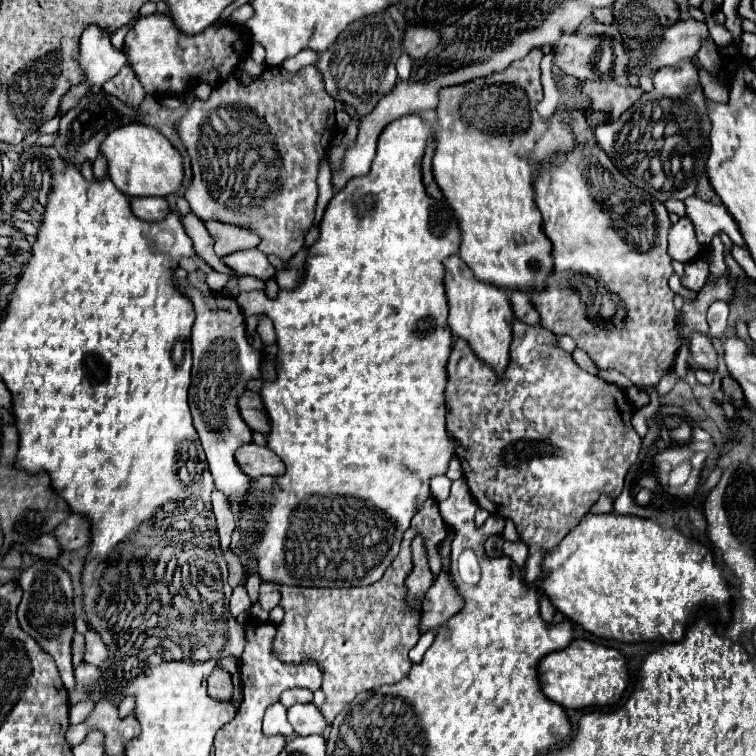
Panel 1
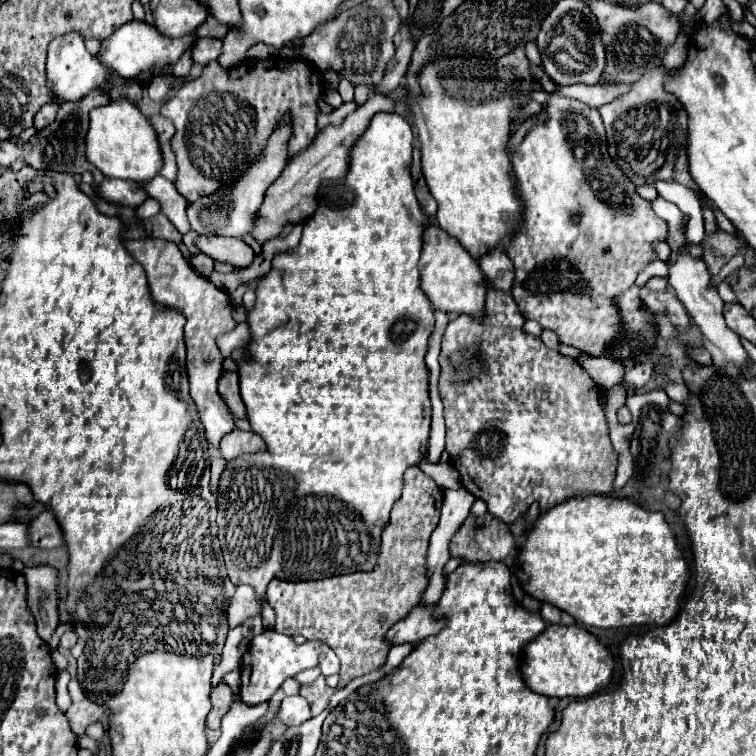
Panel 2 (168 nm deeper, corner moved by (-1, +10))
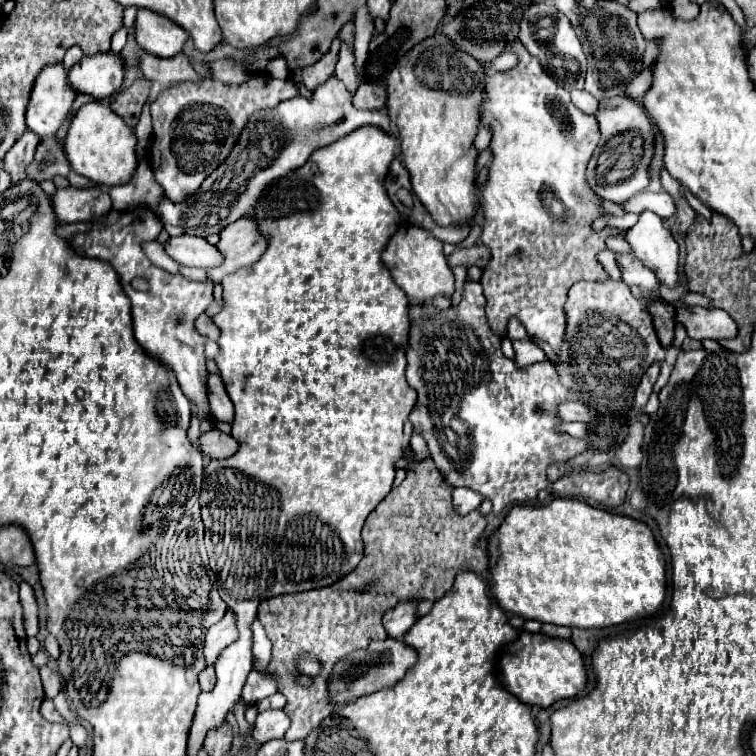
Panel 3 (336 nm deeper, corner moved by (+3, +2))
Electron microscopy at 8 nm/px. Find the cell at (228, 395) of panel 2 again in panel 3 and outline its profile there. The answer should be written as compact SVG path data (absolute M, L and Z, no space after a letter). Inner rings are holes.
M218 375L208 377L208 401L216 421L234 421L234 405L226 393L226 387Z

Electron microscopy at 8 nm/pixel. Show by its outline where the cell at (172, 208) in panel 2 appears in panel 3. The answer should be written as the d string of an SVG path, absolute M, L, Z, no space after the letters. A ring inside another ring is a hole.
M140 159L136 177L132 177L132 181L128 185L112 187L110 197L112 197L114 209L124 211L128 207L134 209L140 205L140 207L148 207L156 213L160 201L164 199L164 189L154 179L150 165L144 159Z

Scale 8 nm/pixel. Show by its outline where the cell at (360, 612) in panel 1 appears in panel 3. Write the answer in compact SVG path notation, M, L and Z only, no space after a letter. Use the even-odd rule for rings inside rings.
M424 459L420 463L412 463L408 469L412 469L406 479L394 487L386 499L368 515L362 539L364 539L364 557L358 563L356 571L348 573L348 577L340 579L334 585L296 593L296 595L278 595L272 599L266 599L260 603L258 619L264 625L270 641L272 641L272 661L268 667L268 673L274 673L278 677L278 689L286 695L288 703L284 711L292 719L292 727L284 735L288 741L304 739L310 729L318 727L324 717L328 717L334 711L334 705L328 701L328 679L332 675L332 669L338 659L344 659L346 655L368 647L372 639L386 639L388 633L382 625L382 617L388 609L392 609L400 599L440 599L454 583L456 575L460 571L488 571L488 551L480 545L480 539L486 529L486 519L472 511L466 517L460 517L452 507L452 487L444 481L442 473L436 469L432 459ZM302 656L320 657L324 661L324 673L322 677L314 679L314 685L304 686L297 682L300 673L296 668L296 661Z

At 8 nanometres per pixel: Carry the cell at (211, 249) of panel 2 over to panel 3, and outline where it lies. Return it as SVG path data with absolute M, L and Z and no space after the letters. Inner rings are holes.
M182 235L182 237L170 237L164 245L166 253L186 267L218 267L224 261L224 253L216 249L216 245L210 245L206 239Z

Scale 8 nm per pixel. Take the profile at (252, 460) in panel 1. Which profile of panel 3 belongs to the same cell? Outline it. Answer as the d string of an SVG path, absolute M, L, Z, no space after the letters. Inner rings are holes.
M210 429L204 435L200 435L200 445L202 445L202 451L212 459L228 459L240 447L232 435L222 433L220 429Z

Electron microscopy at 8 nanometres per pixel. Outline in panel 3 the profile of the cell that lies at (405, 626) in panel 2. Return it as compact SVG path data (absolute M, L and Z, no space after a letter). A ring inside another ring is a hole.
M384 639L384 641L372 641L368 649L360 649L356 653L350 653L344 657L344 661L336 663L336 669L330 677L330 699L336 705L344 705L350 701L356 701L362 695L380 691L384 687L392 687L404 673L416 663L416 649L406 645L402 639Z

